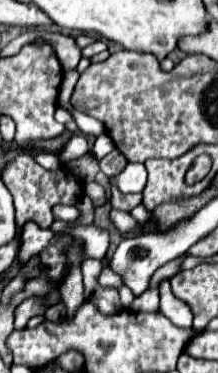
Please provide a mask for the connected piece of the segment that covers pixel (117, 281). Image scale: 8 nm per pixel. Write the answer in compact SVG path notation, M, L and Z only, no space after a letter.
M106 267L106 269L102 269L102 273L100 273L100 285L112 285L114 289L118 289L118 287L122 285L122 279Z

